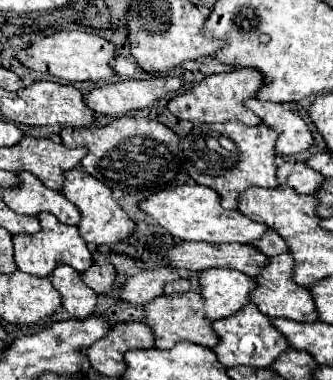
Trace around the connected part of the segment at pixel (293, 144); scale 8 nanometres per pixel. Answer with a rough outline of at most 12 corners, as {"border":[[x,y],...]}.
{"border":[[246,99],[254,115],[278,133],[276,153],[306,151],[314,137],[280,103]]}

